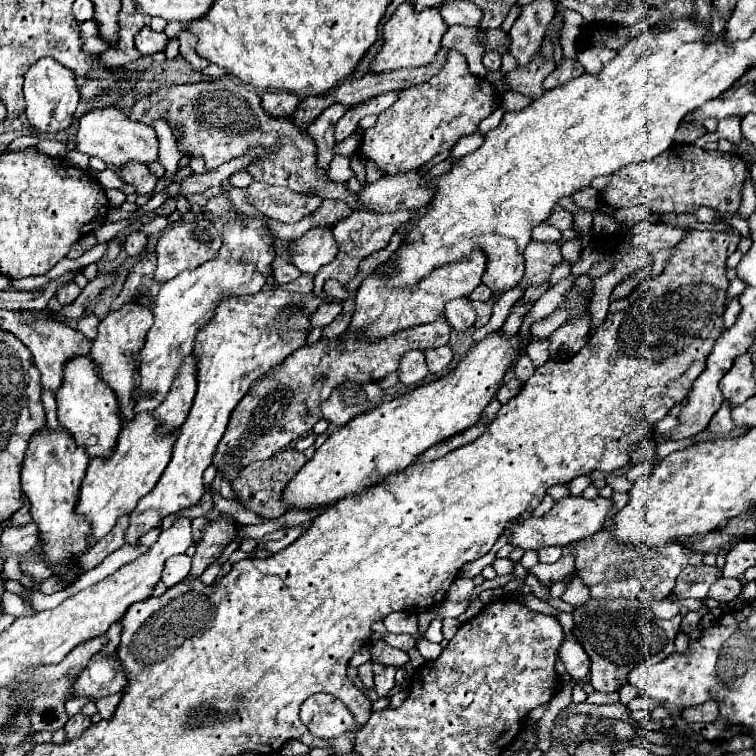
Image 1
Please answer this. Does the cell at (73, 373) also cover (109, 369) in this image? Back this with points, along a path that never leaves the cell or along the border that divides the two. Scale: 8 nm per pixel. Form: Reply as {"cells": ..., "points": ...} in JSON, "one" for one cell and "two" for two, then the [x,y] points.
{"cells":"two","points":[[89,355],[91,361],[98,367],[100,378],[111,388],[111,391],[114,391],[121,414]]}

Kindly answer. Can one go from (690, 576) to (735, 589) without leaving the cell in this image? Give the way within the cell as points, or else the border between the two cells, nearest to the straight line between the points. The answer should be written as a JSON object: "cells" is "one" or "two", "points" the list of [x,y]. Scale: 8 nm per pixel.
{"cells":"two","points":[[707,598],[710,591],[710,586],[712,586],[714,582],[717,582],[720,578],[723,577]]}

